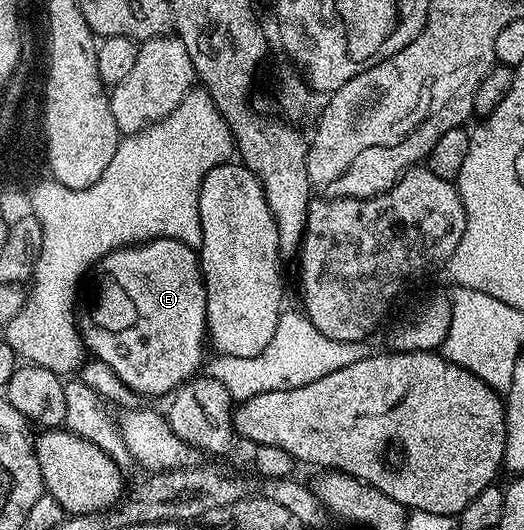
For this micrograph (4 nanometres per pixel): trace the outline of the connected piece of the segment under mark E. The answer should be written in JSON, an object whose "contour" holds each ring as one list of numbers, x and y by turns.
{"contour":[[150,239,146,243,119,247,102,256,96,262,95,275,92,296,78,315,80,338,85,348,91,354,93,351,130,390,140,395,171,396,206,363,207,293,199,254,177,239]]}

